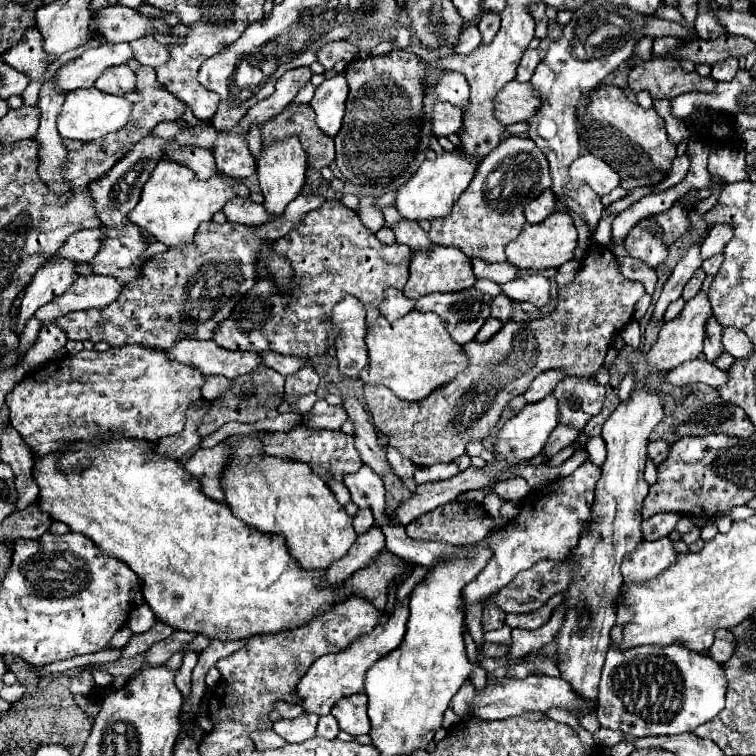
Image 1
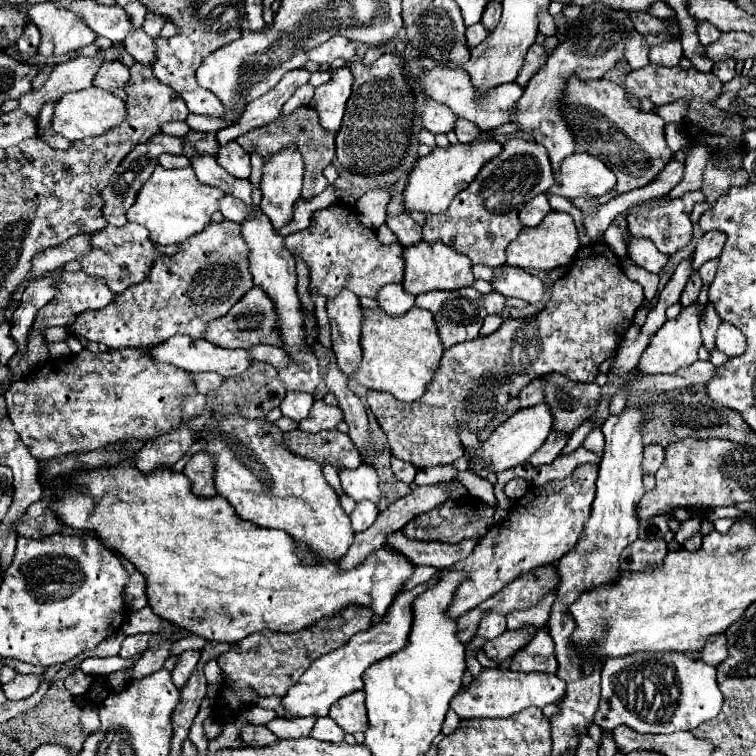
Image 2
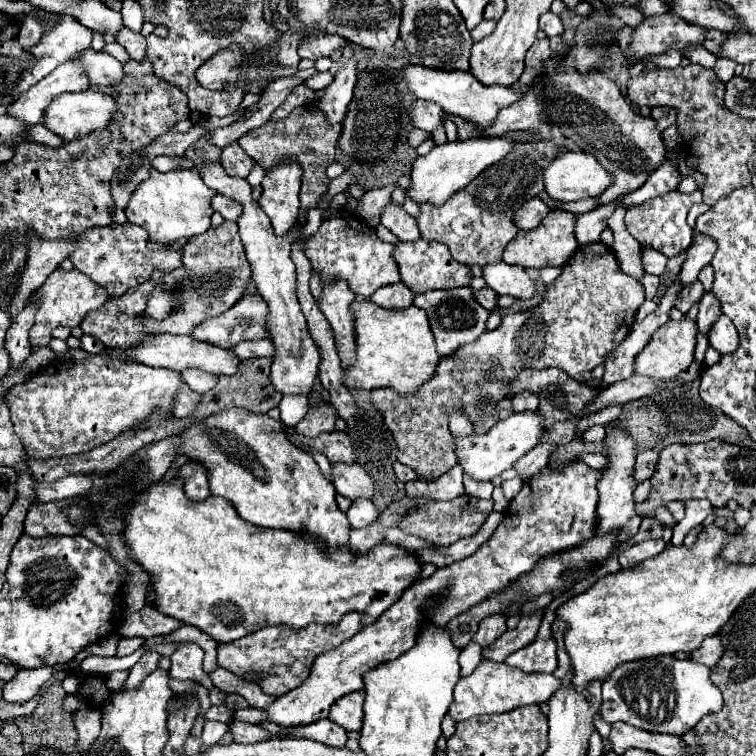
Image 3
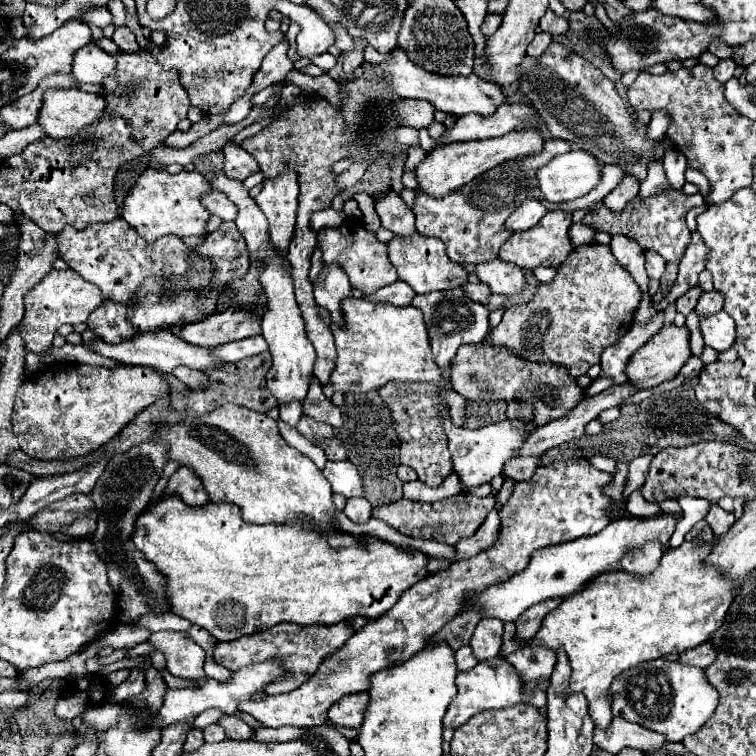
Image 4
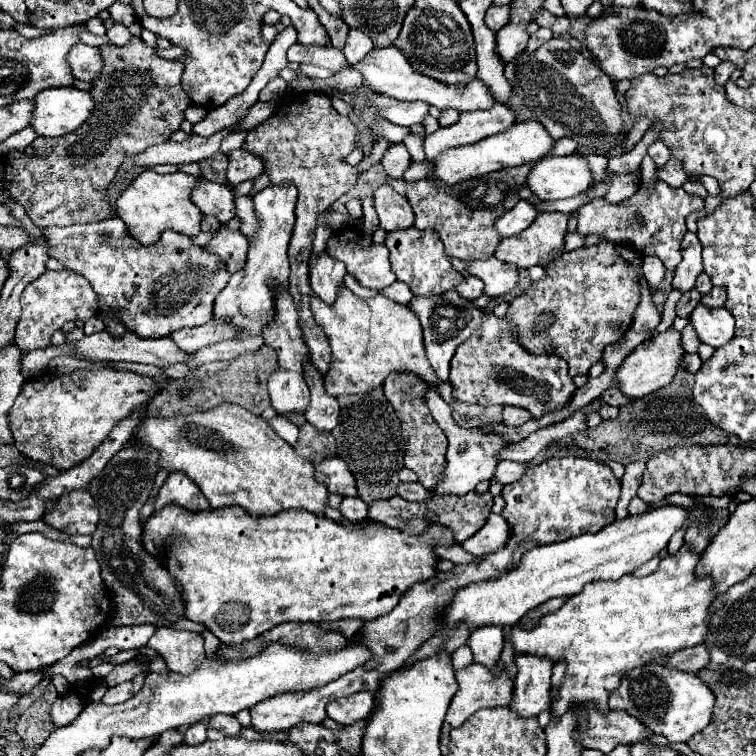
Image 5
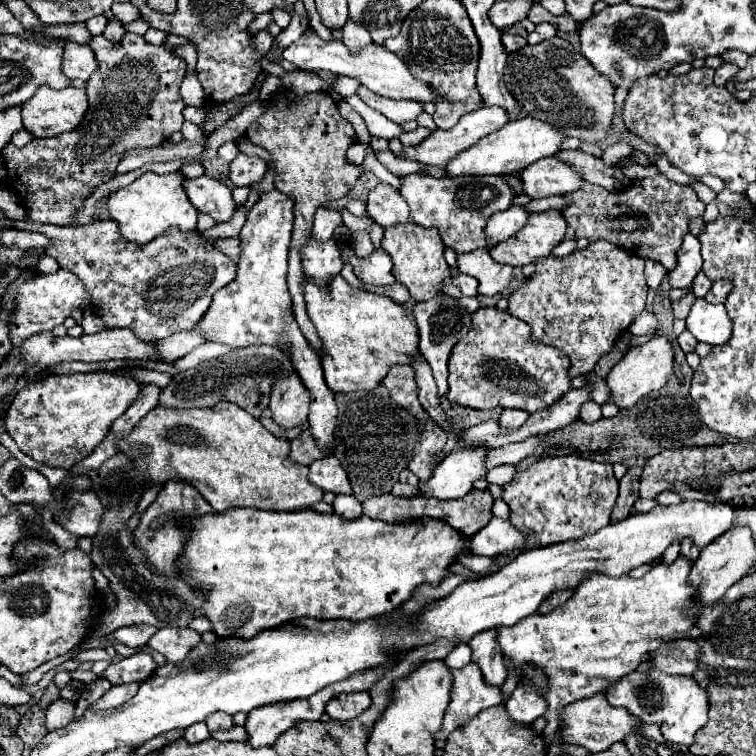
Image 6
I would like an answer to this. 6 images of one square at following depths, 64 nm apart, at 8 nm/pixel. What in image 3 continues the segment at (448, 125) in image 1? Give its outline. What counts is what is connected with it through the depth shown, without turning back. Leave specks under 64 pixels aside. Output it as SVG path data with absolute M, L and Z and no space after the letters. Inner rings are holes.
M416 100L410 106L410 118L416 128L432 132L438 124L442 124L442 108L426 100Z

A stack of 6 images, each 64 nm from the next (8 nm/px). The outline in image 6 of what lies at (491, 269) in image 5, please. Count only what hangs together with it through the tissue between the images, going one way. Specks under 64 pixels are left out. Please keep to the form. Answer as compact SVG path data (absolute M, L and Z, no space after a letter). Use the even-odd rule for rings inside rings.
M484 248L458 256L458 270L478 280L478 292L494 296L502 292L512 280L512 266L502 266L490 258Z

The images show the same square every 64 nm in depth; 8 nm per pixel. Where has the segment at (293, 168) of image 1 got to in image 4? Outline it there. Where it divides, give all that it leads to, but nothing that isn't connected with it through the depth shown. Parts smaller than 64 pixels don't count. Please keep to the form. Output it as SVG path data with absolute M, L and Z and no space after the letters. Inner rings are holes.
M288 172L284 176L278 176L276 180L266 180L254 200L268 218L268 236L272 246L286 258L286 248L294 236L298 208L296 174Z

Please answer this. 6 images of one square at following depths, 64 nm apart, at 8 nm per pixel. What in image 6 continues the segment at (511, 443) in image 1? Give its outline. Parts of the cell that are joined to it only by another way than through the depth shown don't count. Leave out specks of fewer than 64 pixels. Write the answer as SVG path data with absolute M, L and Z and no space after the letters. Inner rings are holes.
M422 354L412 358L412 368L416 372L416 384L418 384L418 400L424 406L424 410L438 422L444 424L444 410L438 404L436 394L436 382L432 378L432 368L428 368L428 362ZM456 448L450 456L446 456L432 472L426 482L420 482L418 488L422 496L436 500L456 500L462 498L476 478L482 478L484 472L486 450L460 450Z

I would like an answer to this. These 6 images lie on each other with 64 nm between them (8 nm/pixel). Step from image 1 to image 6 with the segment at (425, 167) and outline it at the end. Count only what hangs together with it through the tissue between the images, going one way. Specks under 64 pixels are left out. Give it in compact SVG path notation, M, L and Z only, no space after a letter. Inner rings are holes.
M524 116L524 118L518 118L514 122L508 122L500 130L484 136L472 148L468 148L460 156L456 156L456 160L450 160L450 164L446 166L446 174L448 176L514 174L514 172L520 172L522 168L526 168L528 164L532 164L540 158L554 156L560 150L564 138L566 136L558 128L550 126L548 122Z

